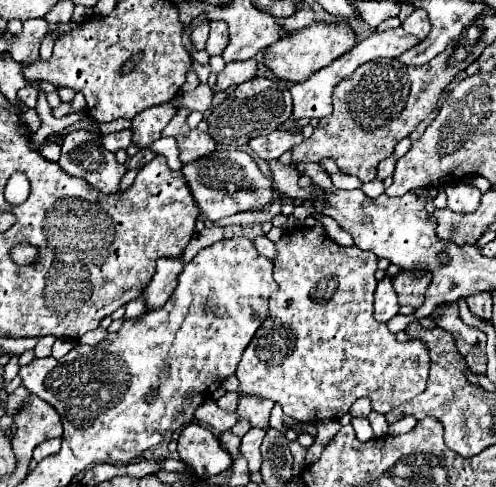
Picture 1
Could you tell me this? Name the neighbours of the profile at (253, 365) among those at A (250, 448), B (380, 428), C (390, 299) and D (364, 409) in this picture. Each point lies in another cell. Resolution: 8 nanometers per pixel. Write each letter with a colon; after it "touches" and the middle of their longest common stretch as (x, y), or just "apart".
A: apart
B: touches (378, 412)
C: touches (372, 307)
D: touches (359, 398)

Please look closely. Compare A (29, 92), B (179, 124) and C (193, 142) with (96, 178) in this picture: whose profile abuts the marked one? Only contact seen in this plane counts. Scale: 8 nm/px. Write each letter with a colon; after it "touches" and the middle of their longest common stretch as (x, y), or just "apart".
A: apart
B: apart
C: apart

